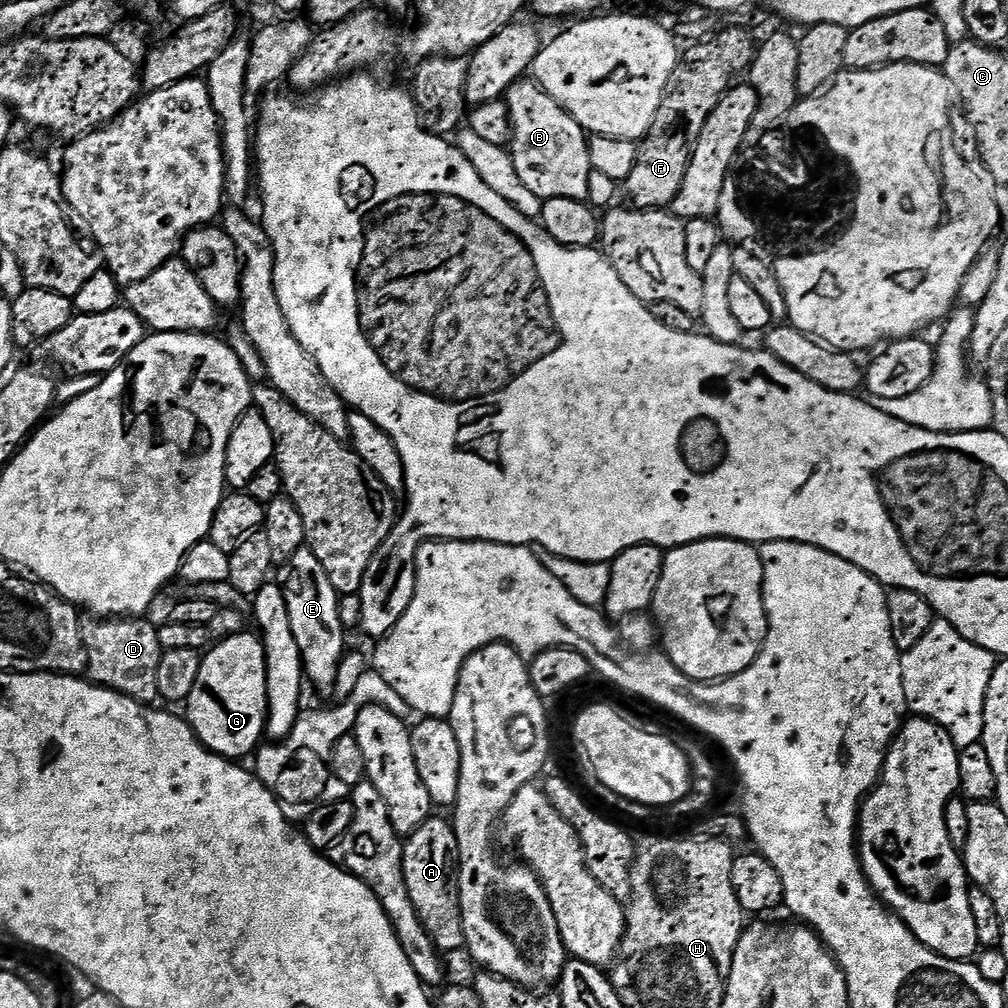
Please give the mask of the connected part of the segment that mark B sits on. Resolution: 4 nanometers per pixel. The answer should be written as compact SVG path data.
M532 78L517 80L506 93L506 103L510 110L510 122L512 123L510 151L514 170L518 170L518 178L522 178L522 186L529 188L530 194L534 194L543 201L554 198L587 201L590 174L593 171L588 149L589 137L584 127L562 106L558 106L558 102L554 102L554 98L550 98L550 94L546 94Z

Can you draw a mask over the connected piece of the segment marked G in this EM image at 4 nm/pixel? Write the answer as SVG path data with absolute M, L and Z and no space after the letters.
M245 630L234 634L225 640L217 640L203 653L200 669L198 670L198 682L194 682L194 690L190 690L190 698L186 701L186 719L188 724L194 730L194 734L202 741L212 752L219 756L225 756L230 761L236 762L241 758L239 756L251 757L253 753L261 747L262 741L266 736L266 725L268 723L268 683L266 682L266 654L264 653L264 642L255 631Z

